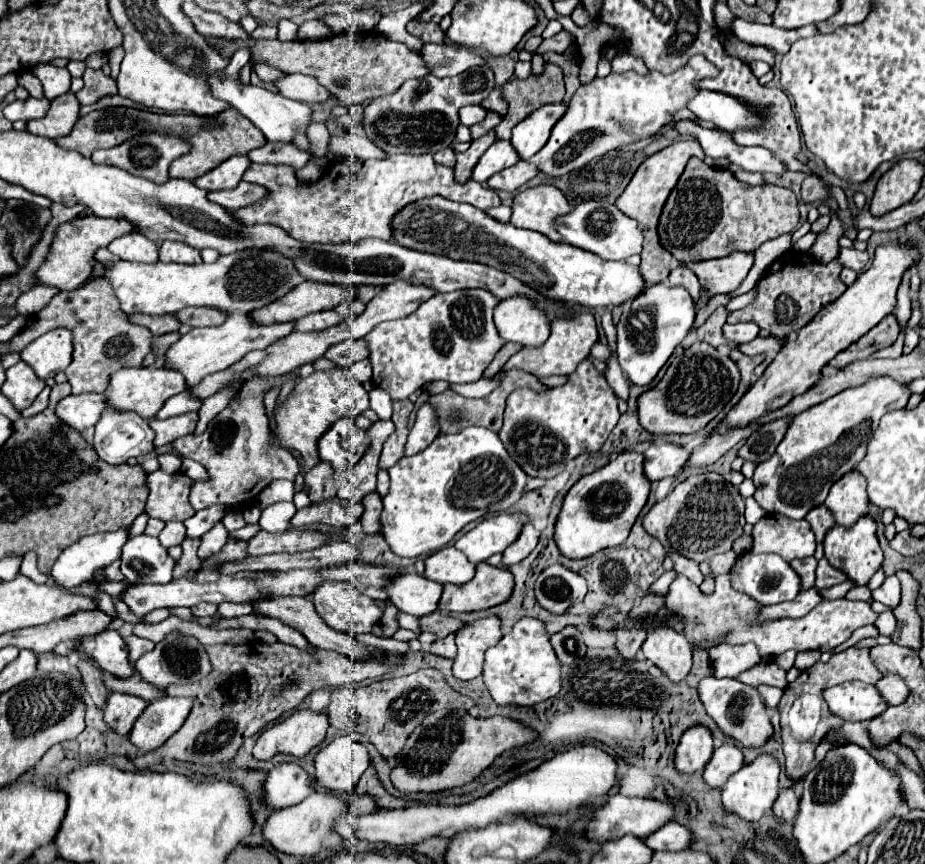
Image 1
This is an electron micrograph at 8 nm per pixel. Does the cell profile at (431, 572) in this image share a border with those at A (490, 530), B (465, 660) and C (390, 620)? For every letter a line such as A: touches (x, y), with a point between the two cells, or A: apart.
A: touches (464, 555)
B: apart
C: apart

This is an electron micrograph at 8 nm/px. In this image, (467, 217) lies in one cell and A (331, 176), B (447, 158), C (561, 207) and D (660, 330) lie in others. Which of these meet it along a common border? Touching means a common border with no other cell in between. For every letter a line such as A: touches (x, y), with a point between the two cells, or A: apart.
A: touches (426, 198)
B: apart
C: touches (536, 231)
D: touches (636, 298)

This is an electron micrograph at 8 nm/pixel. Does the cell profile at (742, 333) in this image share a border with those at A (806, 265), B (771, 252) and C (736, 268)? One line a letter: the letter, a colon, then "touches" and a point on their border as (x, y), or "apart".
A: touches (746, 321)
B: apart
C: apart

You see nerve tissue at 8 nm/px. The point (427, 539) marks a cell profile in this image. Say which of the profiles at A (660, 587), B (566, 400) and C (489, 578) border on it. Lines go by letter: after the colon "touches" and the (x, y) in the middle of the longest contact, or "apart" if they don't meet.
A: apart
B: touches (510, 456)
C: apart

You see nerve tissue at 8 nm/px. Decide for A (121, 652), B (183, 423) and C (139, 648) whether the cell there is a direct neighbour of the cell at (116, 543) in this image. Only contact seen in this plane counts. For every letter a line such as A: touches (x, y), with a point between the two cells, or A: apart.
A: apart
B: apart
C: apart

